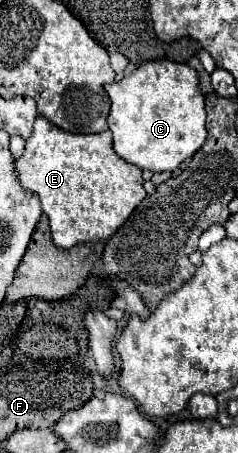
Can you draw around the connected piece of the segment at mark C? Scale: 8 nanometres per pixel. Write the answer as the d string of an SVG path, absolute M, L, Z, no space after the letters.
M171 60L143 62L139 68L135 68L133 74L119 82L107 84L105 90L111 98L111 112L107 120L109 130L113 132L113 148L129 164L151 172L173 172L185 158L193 156L205 144L205 96L199 90L199 74L191 66Z

